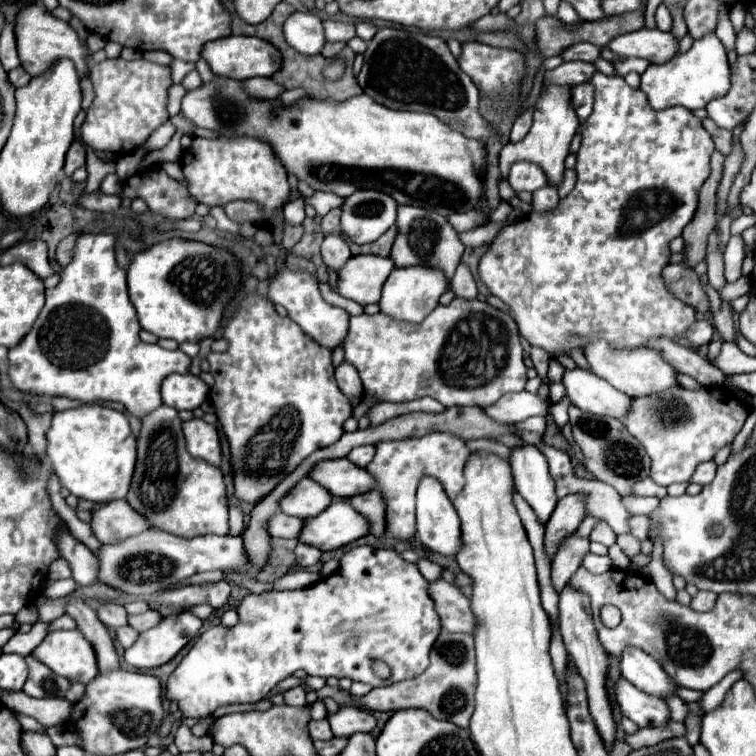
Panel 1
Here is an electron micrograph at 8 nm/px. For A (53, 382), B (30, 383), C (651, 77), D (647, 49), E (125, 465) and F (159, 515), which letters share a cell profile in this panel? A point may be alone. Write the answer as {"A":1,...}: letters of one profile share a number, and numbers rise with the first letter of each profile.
{"A":1,"B":1,"C":2,"D":3,"E":4,"F":5}

